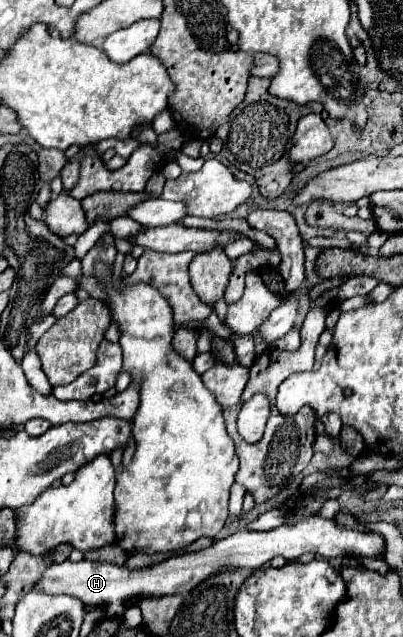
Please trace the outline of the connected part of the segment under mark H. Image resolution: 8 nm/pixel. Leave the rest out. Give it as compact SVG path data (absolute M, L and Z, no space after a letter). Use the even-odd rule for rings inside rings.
M312 516L306 520L296 522L294 526L282 524L274 530L268 532L236 532L224 540L214 542L212 546L192 552L192 554L182 554L182 556L172 556L168 560L162 560L158 564L146 566L146 568L128 568L126 564L108 564L108 562L92 562L92 560L64 560L60 564L50 564L44 576L40 578L38 586L44 592L52 594L70 594L78 600L82 600L88 606L104 606L108 618L116 616L122 618L126 612L126 602L130 598L162 598L162 596L172 596L172 594L182 594L190 592L196 588L202 580L206 580L210 574L216 574L224 568L248 568L256 570L262 564L270 562L274 556L284 556L286 560L296 560L298 556L314 552L316 556L324 558L336 558L336 556L364 556L364 558L384 558L386 556L386 540L378 532L360 532L346 528L338 524L336 520L326 520L320 516Z

